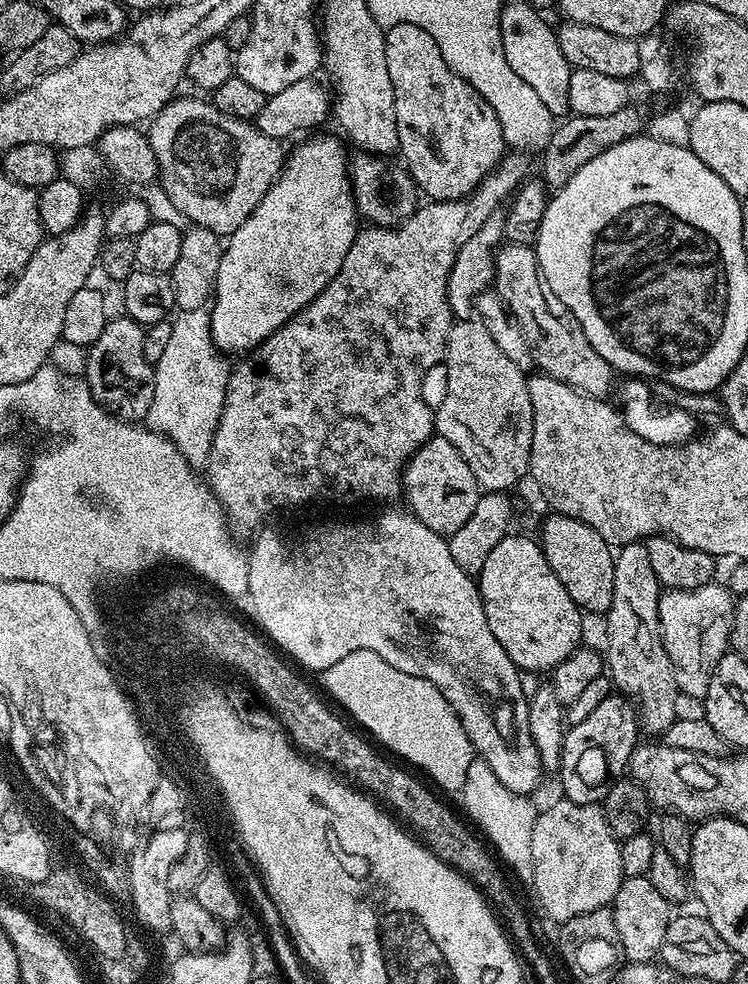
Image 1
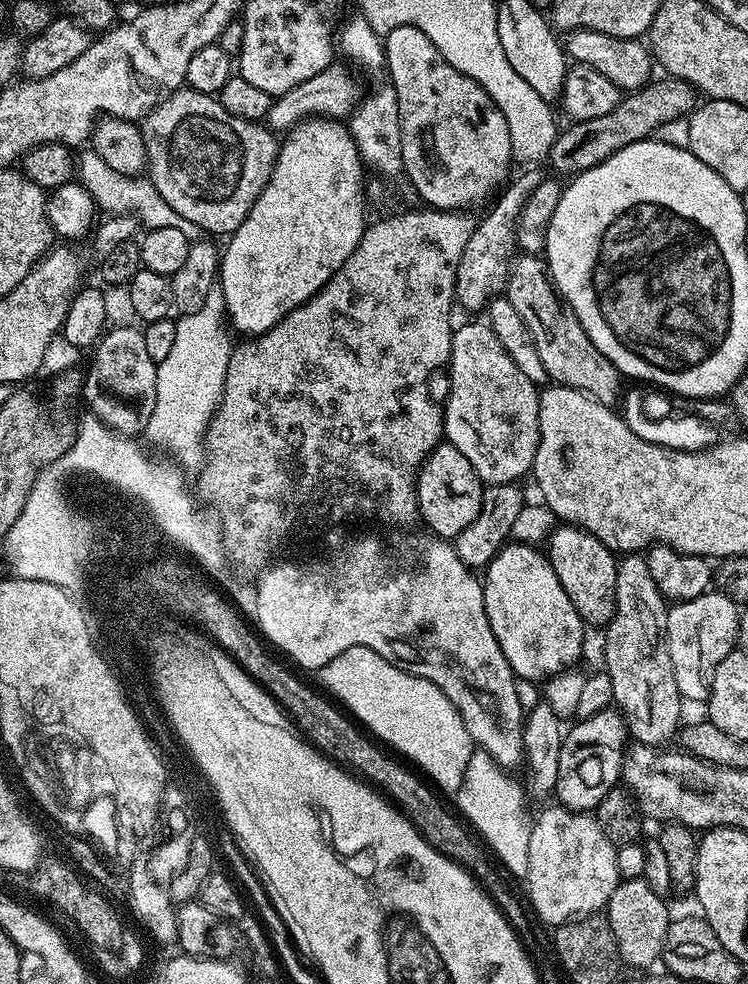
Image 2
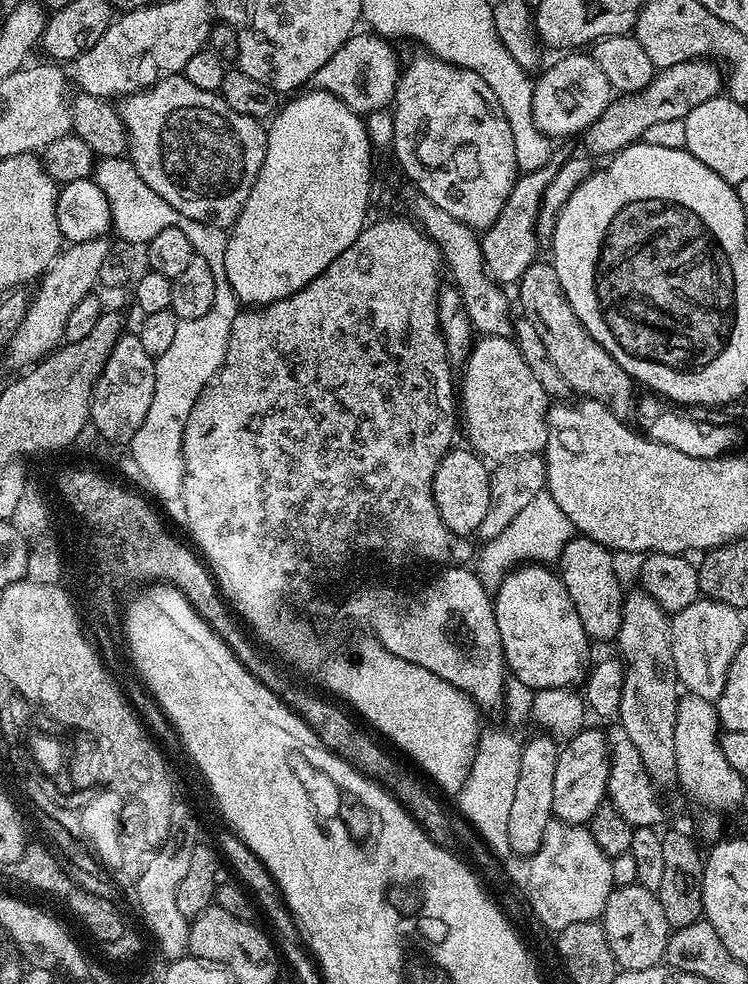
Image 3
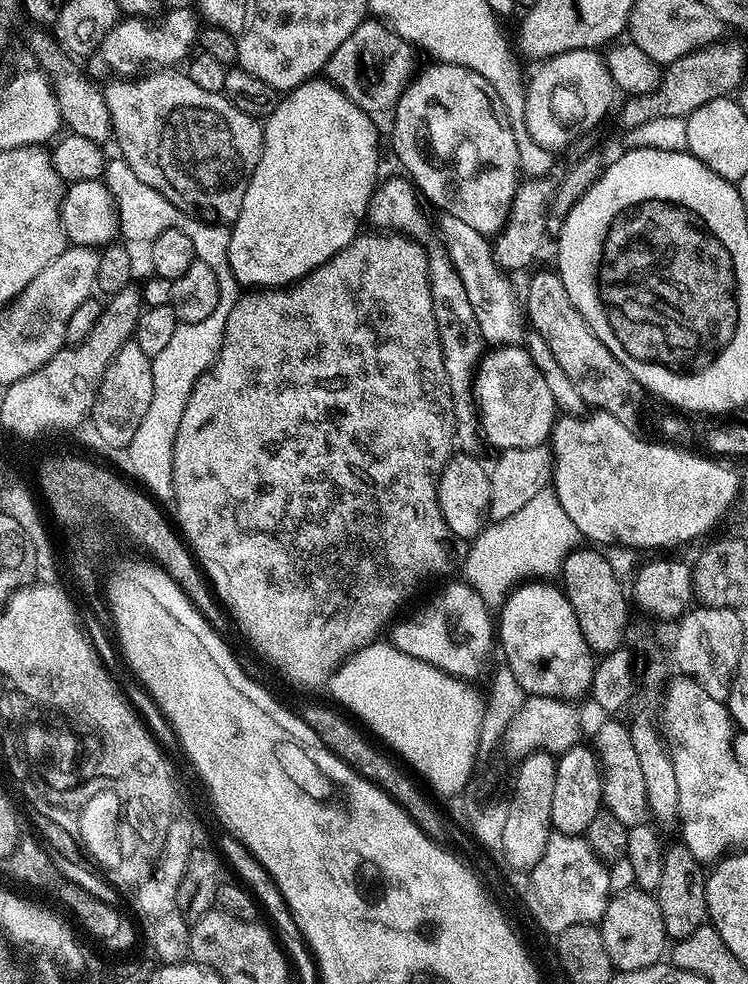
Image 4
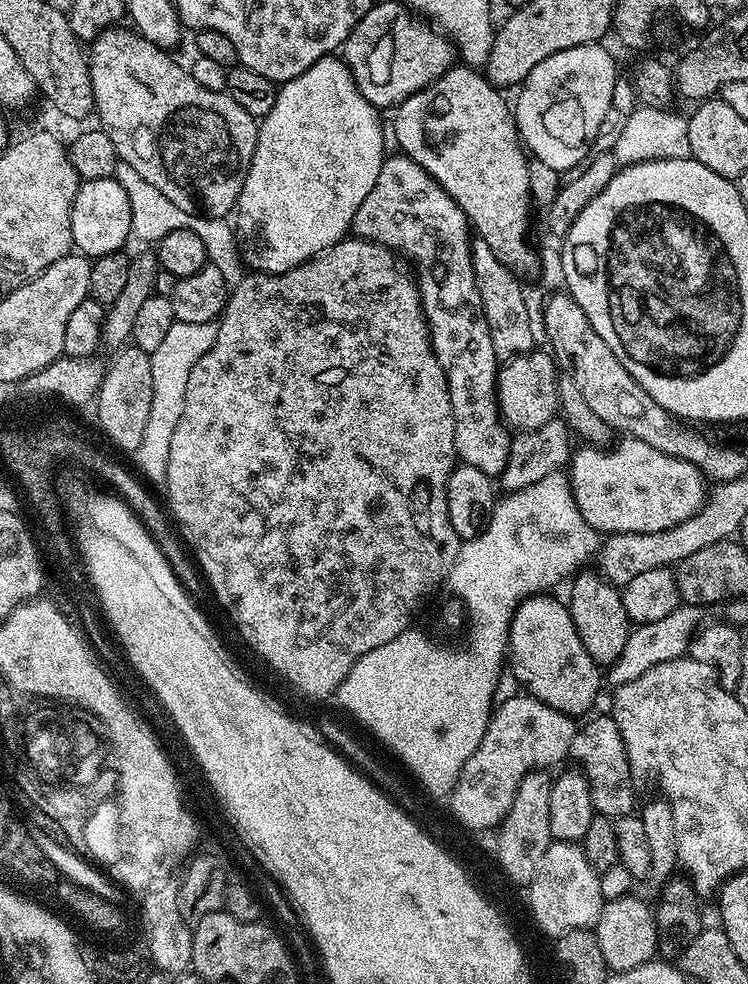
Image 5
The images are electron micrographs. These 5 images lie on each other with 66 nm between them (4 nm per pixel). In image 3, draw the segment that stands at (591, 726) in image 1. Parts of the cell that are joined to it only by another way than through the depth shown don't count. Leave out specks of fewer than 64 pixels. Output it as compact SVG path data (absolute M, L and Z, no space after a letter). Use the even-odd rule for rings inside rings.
M585 726L559 749L560 757L554 766L554 806L552 815L564 824L587 825L594 810L605 803L608 795L608 737L603 731Z

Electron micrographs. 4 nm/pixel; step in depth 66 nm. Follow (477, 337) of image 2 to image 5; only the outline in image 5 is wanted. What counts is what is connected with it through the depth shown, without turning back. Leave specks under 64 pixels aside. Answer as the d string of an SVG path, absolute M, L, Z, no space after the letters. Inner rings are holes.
M531 350L524 355L515 355L499 369L496 377L496 401L500 404L503 423L509 429L533 430L550 422L557 415L560 406L558 365L551 351L538 351Z

